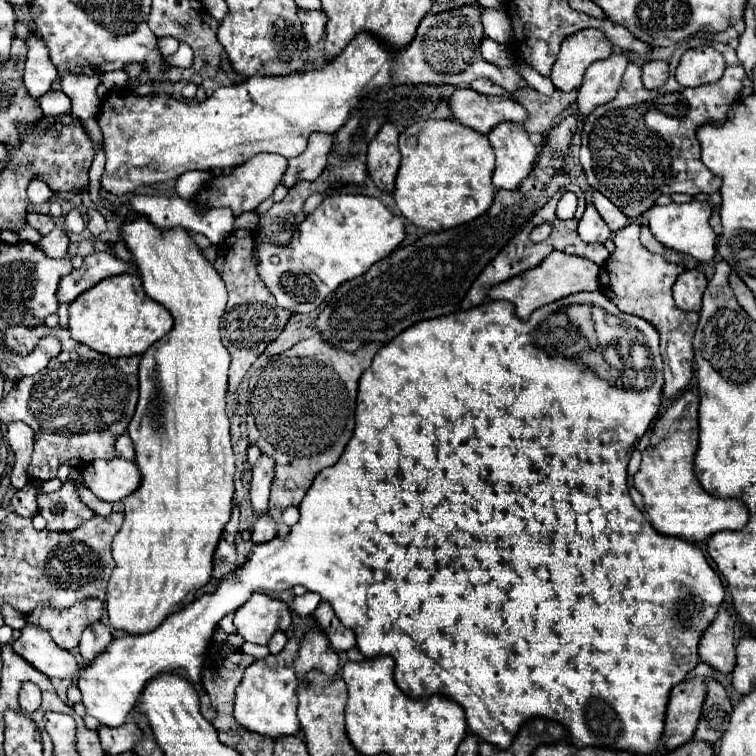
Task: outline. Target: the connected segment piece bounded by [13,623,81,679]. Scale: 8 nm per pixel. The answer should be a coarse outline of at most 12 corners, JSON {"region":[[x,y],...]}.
{"region":[[27,623],[13,651],[49,679],[81,667],[45,629]]}

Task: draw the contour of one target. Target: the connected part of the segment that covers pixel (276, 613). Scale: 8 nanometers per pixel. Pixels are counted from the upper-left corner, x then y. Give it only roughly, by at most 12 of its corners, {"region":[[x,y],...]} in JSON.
{"region":[[253,593],[235,613],[237,633],[267,645],[287,631],[291,611],[279,599]]}

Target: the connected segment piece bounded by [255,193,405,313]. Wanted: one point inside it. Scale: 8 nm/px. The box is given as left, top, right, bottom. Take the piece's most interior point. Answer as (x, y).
(346, 234)

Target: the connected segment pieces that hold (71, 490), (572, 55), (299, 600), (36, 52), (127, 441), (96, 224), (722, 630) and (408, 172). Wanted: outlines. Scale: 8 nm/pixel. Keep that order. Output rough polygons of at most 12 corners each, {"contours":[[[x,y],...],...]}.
{"contours":[[[73,479],[55,493],[37,487],[49,531],[73,531],[95,515],[77,497]],[[599,29],[565,39],[551,81],[581,87],[585,69],[611,55]],[[305,593],[295,597],[293,611],[311,615],[321,603],[321,595]],[[27,37],[25,87],[39,99],[49,91],[57,69],[47,45]],[[123,433],[117,443],[117,457],[135,459],[133,441]],[[89,209],[87,229],[95,237],[105,231],[105,217]],[[725,609],[705,629],[699,659],[717,673],[735,667],[733,621]],[[455,119],[399,135],[395,203],[443,231],[483,215],[495,155]]]}

